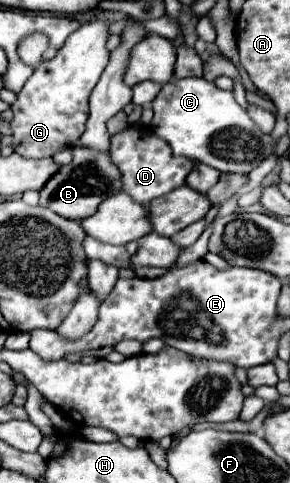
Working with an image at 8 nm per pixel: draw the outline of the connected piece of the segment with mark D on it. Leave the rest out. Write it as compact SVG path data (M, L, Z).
M131 125L111 137L111 161L121 171L121 191L141 205L147 205L147 201L185 185L185 177L195 167L193 159L175 157L167 141L157 137L153 129Z

